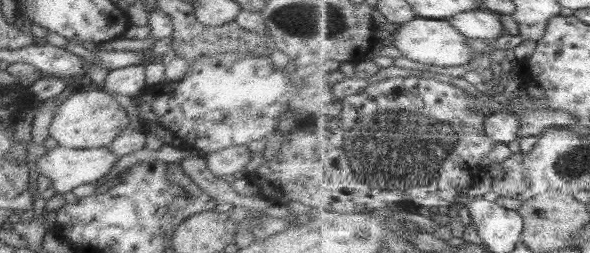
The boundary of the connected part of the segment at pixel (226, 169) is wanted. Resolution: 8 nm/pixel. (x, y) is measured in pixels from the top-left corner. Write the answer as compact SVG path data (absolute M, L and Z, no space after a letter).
M248 145L228 146L204 155L207 169L215 177L241 171L252 158Z

